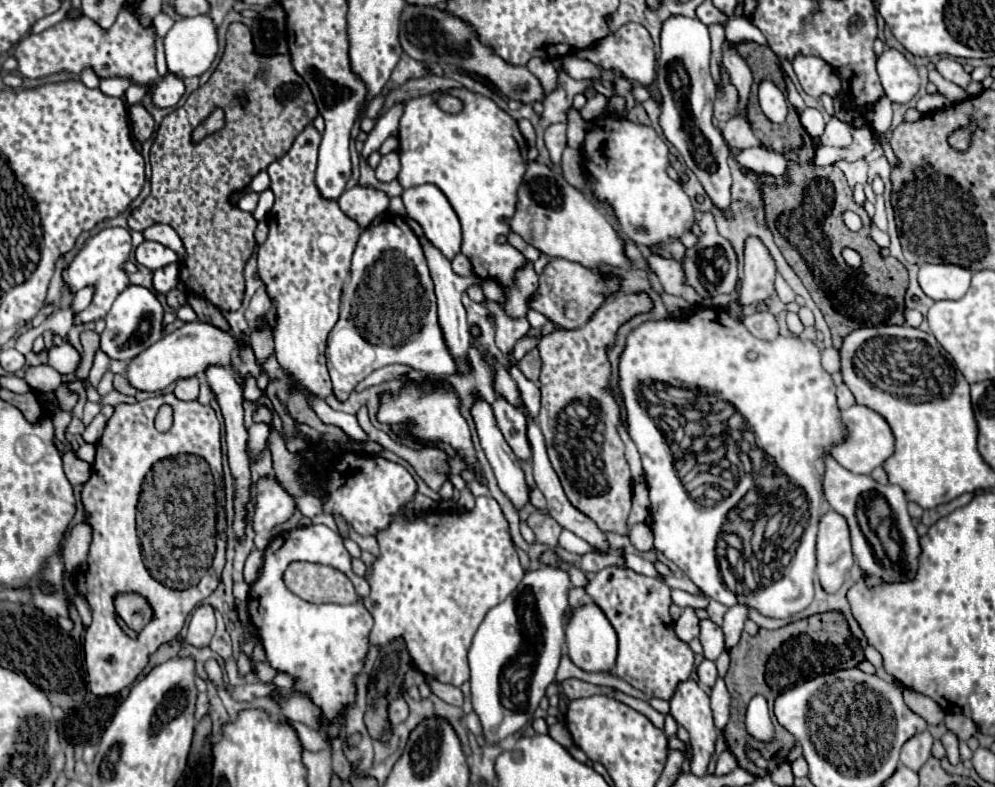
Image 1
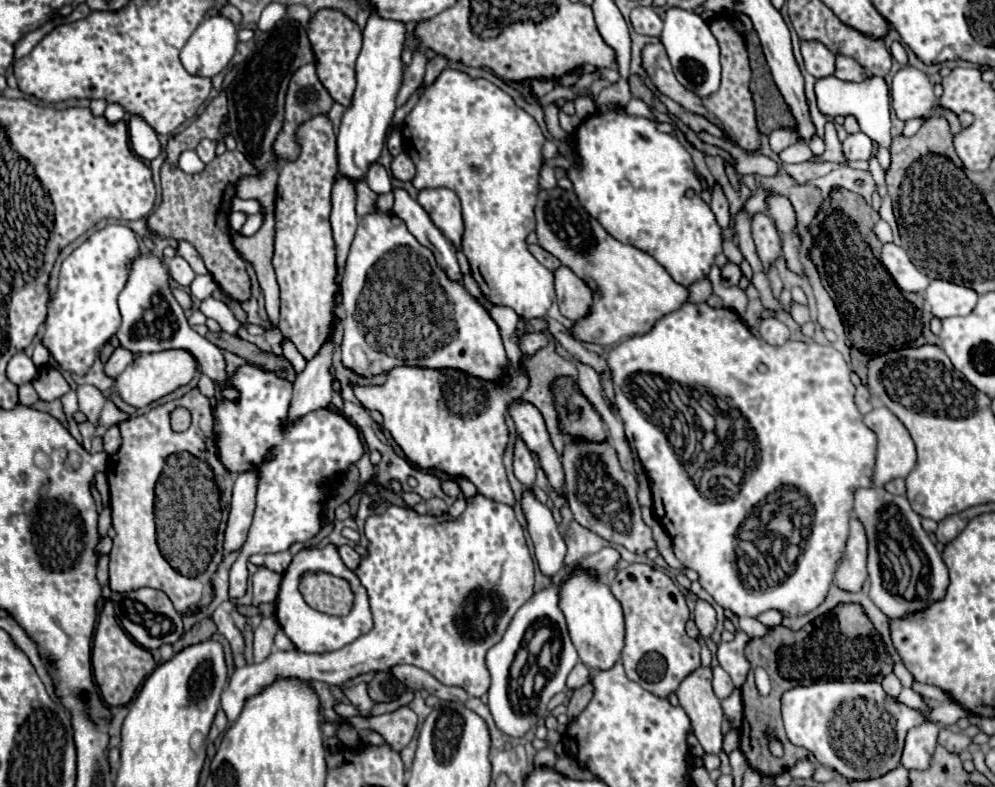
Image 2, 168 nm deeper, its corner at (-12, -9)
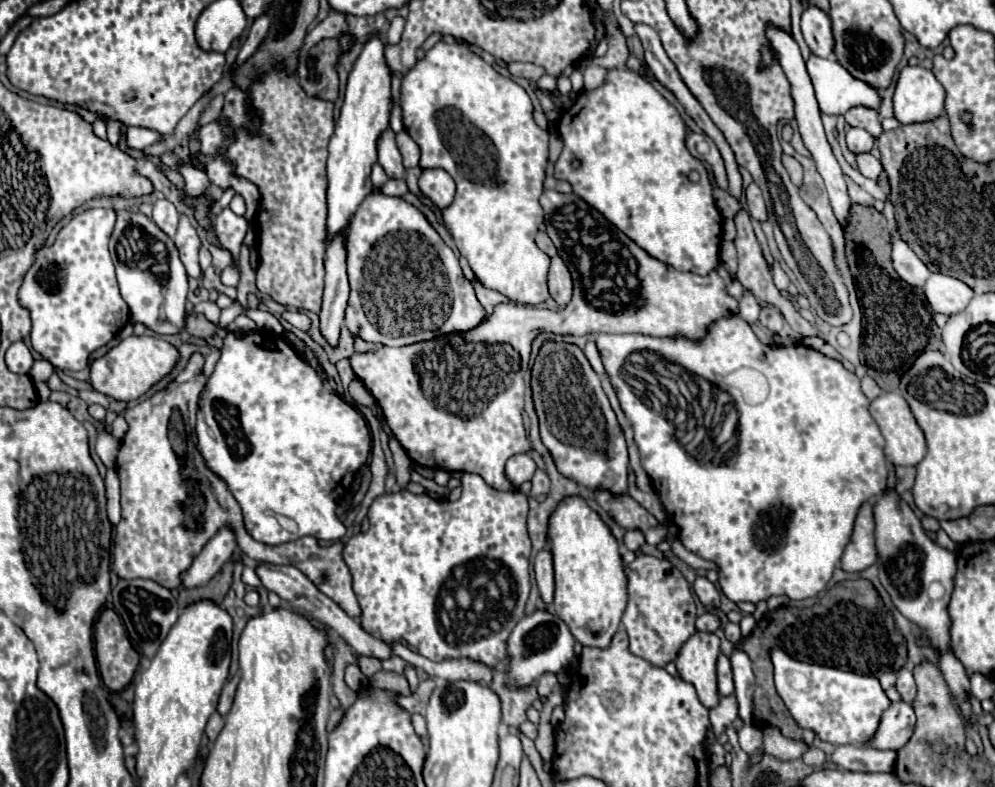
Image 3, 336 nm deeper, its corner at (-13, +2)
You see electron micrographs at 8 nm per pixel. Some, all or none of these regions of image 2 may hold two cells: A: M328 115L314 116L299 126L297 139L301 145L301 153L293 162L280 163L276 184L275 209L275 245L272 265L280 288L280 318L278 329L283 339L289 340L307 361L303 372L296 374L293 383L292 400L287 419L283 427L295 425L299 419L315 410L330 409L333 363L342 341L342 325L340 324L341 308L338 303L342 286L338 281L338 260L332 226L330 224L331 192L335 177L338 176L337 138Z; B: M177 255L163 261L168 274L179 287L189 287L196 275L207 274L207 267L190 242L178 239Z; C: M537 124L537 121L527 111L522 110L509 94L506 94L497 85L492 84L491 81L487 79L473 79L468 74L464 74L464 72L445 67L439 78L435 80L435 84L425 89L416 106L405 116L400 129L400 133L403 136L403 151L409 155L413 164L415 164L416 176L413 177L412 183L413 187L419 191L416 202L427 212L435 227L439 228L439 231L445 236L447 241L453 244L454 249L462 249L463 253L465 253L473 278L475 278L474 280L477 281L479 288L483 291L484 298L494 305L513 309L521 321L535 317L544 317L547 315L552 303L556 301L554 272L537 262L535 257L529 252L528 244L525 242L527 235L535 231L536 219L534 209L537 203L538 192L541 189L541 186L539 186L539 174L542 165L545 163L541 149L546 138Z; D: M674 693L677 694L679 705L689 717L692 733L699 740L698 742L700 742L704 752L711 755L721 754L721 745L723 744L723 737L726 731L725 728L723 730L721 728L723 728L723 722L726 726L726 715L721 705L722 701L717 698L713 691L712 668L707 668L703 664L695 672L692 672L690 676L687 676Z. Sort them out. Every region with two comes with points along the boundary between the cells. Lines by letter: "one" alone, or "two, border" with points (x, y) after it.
A: two, border (339, 322), (335, 326), (334, 334), (320, 348), (318, 353), (307, 361)
B: two, border (177, 255), (190, 265), (195, 275)
C: two, border (419, 191), (442, 186), (448, 187), (458, 197), (464, 224), (462, 248)
D: one

